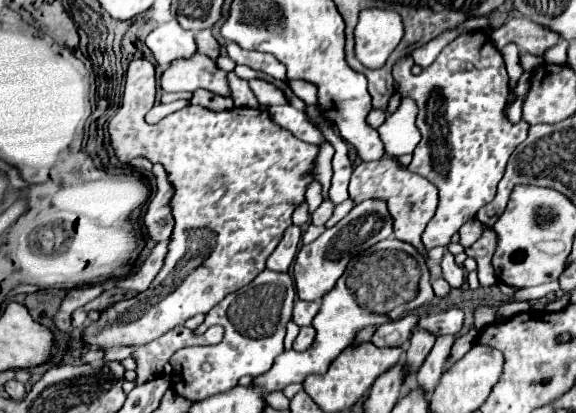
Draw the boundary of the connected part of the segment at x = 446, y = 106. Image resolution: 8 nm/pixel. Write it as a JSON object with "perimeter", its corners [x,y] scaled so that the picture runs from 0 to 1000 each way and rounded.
{"perimeter":[[[816,75],[788,94],[726,186],[698,153],[705,148],[684,157],[684,196],[698,230],[719,235],[726,249],[722,308],[733,322],[708,414],[740,429],[764,462],[757,521],[733,569],[736,598],[750,603],[757,593],[778,593],[785,569],[813,530],[823,530],[833,501],[858,482],[861,448],[875,424],[889,366],[917,327],[917,298],[903,293],[889,303],[875,283],[882,177],[872,128],[847,99],[840,75]]]}

